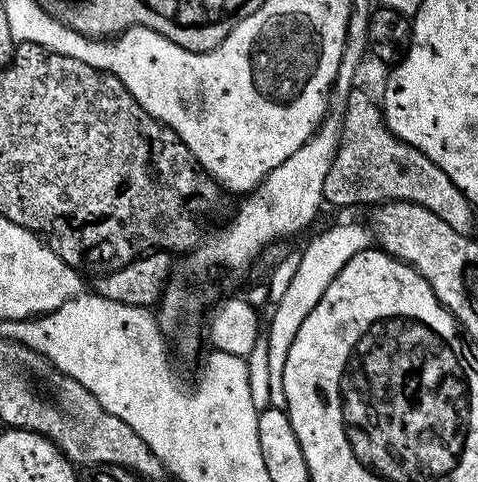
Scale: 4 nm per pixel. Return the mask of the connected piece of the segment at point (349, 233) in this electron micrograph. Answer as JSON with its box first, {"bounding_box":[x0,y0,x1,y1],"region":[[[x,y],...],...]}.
{"bounding_box":[265,223,373,408],"region":[[[335,223],[324,231],[319,231],[307,244],[301,247],[301,265],[290,280],[288,292],[281,301],[273,304],[275,312],[271,315],[271,324],[266,324],[265,336],[268,339],[269,353],[269,397],[272,407],[286,408],[285,401],[285,357],[289,357],[289,345],[293,345],[293,337],[297,337],[297,329],[305,322],[305,317],[313,313],[317,301],[329,289],[333,277],[349,265],[357,253],[368,250],[373,243],[373,231],[370,226],[362,227],[359,223]]]}

